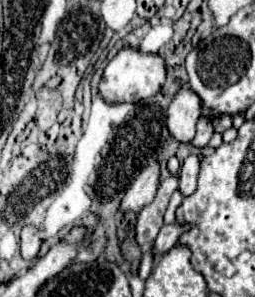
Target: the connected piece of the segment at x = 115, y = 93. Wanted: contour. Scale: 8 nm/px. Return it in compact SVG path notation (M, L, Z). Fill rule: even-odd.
M121 49L105 67L103 79L99 83L99 95L107 103L137 103L141 99L153 97L165 83L165 61L155 53L141 53L137 49Z

